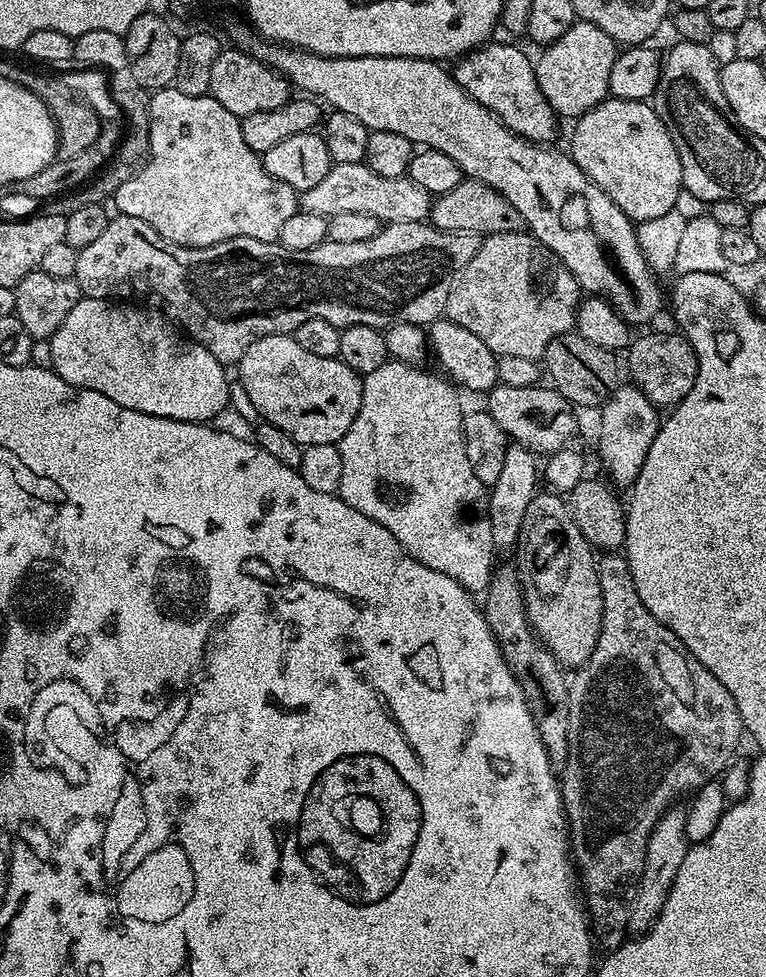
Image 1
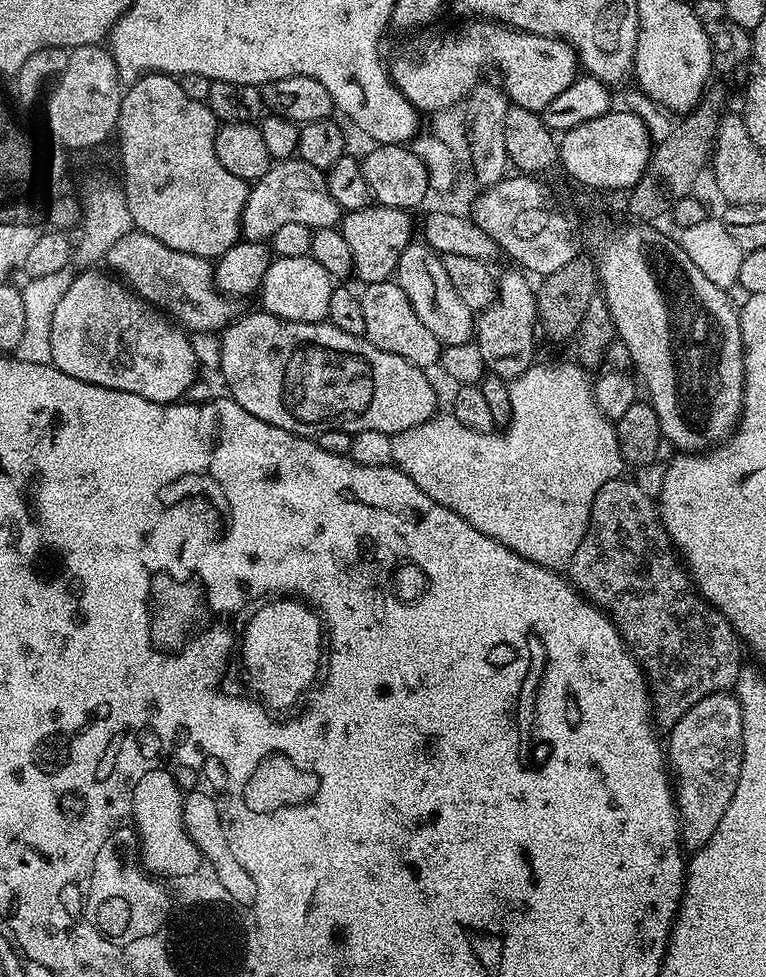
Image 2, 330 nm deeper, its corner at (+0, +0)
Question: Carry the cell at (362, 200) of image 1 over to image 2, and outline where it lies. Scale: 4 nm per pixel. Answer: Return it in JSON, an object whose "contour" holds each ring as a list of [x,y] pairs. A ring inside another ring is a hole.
{"contour":[[[293,158],[273,163],[272,169],[251,185],[248,201],[240,219],[240,230],[245,240],[271,241],[274,230],[298,222],[313,230],[335,228],[342,219],[342,210],[334,202],[328,189],[328,177],[318,166]]]}

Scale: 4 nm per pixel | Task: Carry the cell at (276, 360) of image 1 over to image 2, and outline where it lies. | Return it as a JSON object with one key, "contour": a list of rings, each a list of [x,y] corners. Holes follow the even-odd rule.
{"contour":[[[257,310],[249,316],[233,319],[219,333],[221,342],[221,366],[219,375],[224,375],[227,395],[242,410],[292,432],[296,436],[315,437],[326,430],[342,430],[358,433],[366,430],[385,432],[395,436],[437,415],[436,388],[428,381],[429,373],[423,368],[398,358],[398,354],[386,354],[365,340],[363,336],[346,334],[327,322],[311,324],[283,320],[274,314]]]}

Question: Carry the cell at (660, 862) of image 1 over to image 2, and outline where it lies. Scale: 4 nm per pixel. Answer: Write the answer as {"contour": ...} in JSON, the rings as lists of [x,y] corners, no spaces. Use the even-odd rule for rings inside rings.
{"contour":[[[731,691],[710,694],[702,702],[694,702],[667,736],[666,759],[680,813],[680,843],[685,849],[695,850],[710,842],[710,834],[718,830],[718,822],[722,822],[738,786],[744,753],[740,701]]]}

